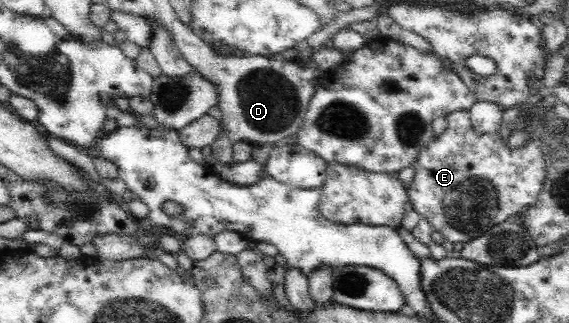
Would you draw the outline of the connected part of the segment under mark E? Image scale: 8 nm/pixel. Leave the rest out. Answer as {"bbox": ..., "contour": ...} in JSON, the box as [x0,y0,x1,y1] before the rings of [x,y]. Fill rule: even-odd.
{"bbox":[407,109,547,244],"contour":[[[467,109],[453,111],[446,117],[448,126],[445,131],[433,137],[433,141],[419,151],[418,159],[412,165],[415,177],[407,187],[407,192],[413,209],[420,216],[429,218],[433,229],[446,241],[453,244],[467,243],[532,204],[536,200],[540,185],[543,185],[547,164],[540,155],[542,143],[538,141],[529,141],[523,147],[513,149],[507,139],[501,138],[497,131],[491,135],[476,135],[471,129],[470,113]]]}

